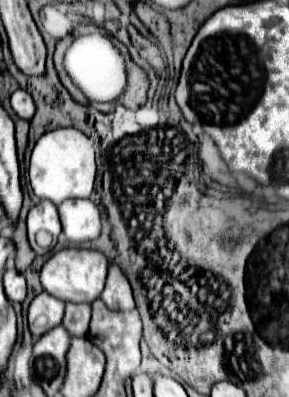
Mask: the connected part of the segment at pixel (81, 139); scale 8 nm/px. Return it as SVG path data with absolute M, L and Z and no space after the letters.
M54 129L44 133L32 149L28 177L34 195L38 199L48 199L54 205L72 197L90 197L96 177L94 147L90 139L78 129Z

